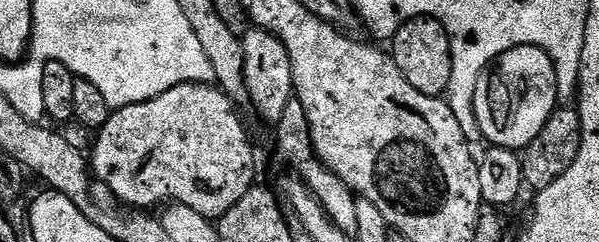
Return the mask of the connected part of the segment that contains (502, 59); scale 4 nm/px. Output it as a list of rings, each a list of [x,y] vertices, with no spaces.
[[[518,46],[499,56],[478,78],[478,90],[472,103],[472,110],[478,118],[481,137],[485,141],[488,139],[489,145],[513,150],[529,148],[534,138],[542,134],[542,126],[546,126],[546,122],[557,107],[556,67],[545,52],[534,46]]]

